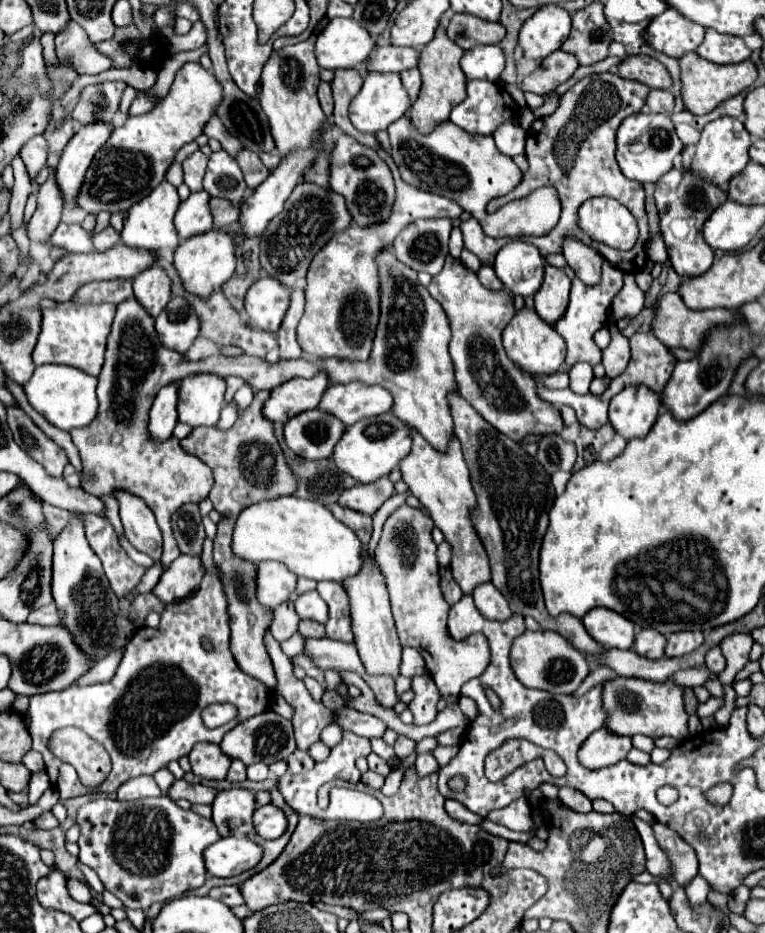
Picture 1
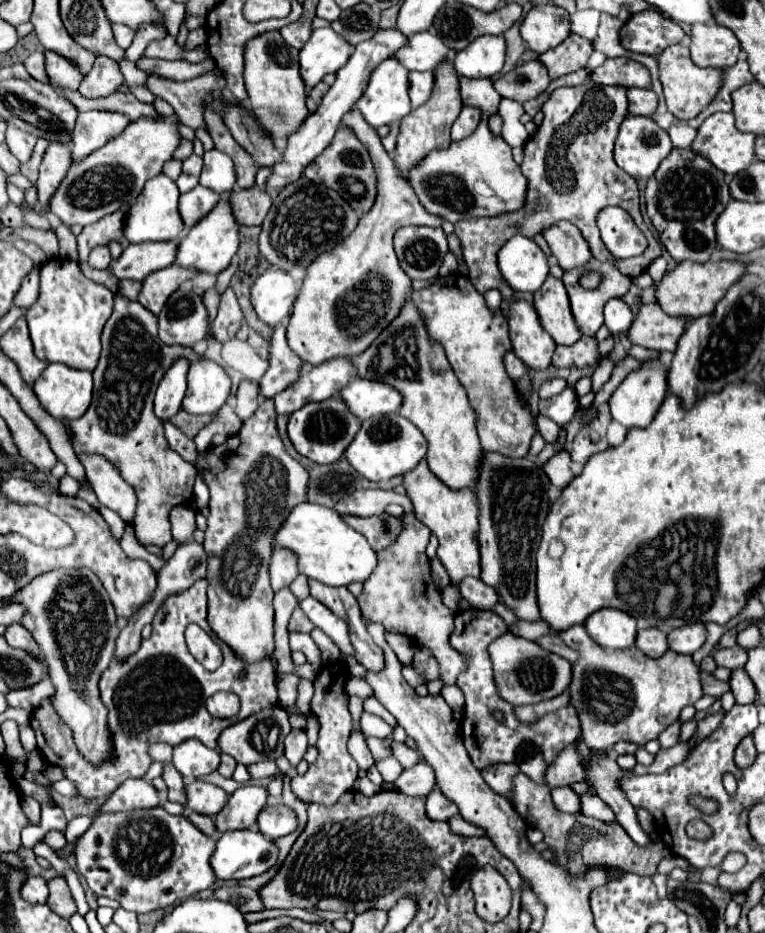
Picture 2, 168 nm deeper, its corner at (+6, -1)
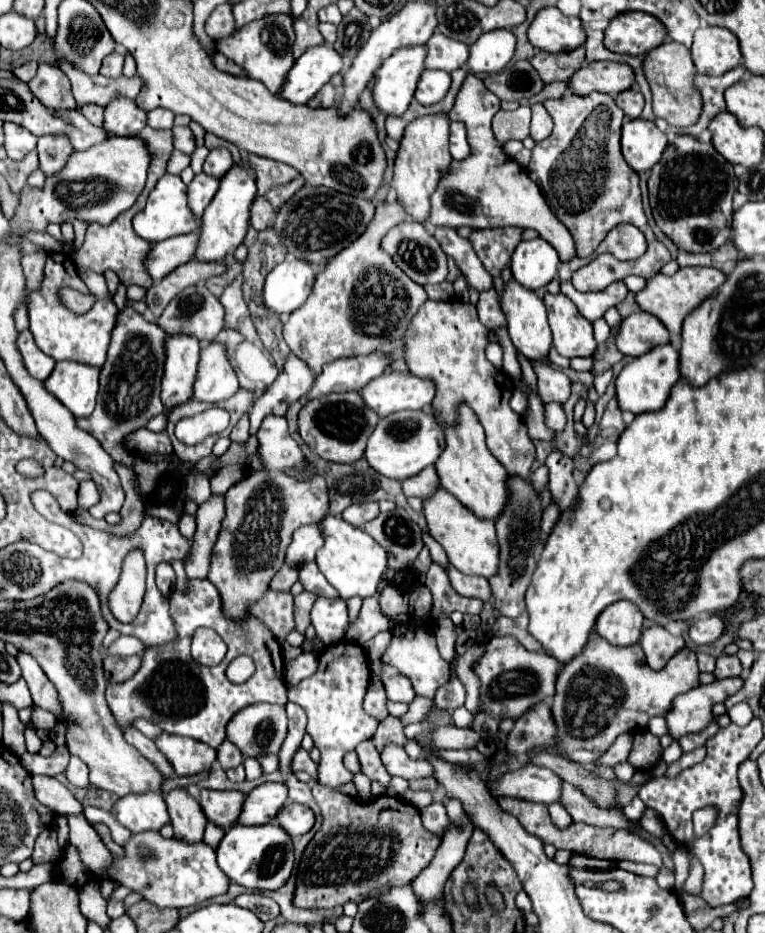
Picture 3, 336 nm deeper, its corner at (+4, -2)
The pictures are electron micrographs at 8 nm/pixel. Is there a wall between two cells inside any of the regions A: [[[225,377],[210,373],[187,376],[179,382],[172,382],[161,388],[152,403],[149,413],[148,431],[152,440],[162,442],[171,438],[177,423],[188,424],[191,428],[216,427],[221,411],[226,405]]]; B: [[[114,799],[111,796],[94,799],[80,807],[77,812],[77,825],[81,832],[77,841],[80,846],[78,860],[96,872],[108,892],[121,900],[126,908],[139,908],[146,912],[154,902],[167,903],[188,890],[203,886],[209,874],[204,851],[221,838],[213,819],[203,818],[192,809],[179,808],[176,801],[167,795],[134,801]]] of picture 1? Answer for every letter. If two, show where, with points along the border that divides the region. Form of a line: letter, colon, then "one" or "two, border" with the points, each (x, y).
A: two, border (179, 382), (176, 406), (178, 422)
B: one

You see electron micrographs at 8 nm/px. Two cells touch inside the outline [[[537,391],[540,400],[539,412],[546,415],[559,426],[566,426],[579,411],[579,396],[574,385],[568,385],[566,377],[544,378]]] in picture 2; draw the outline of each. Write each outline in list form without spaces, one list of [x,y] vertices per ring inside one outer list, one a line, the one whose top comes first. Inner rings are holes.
[[[566,377],[562,378],[544,378],[540,381],[540,389],[537,391],[540,399],[549,399],[549,397],[554,397],[558,395],[567,385]]]
[[[574,385],[566,387],[549,399],[540,399],[538,403],[539,412],[546,415],[559,426],[566,426],[571,421],[574,414],[579,411],[579,396],[576,394]]]

